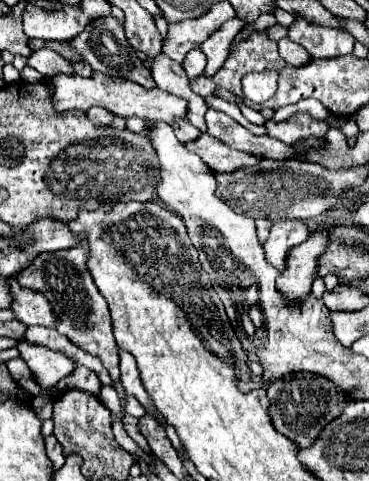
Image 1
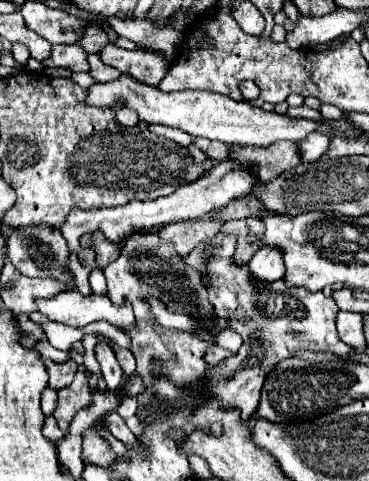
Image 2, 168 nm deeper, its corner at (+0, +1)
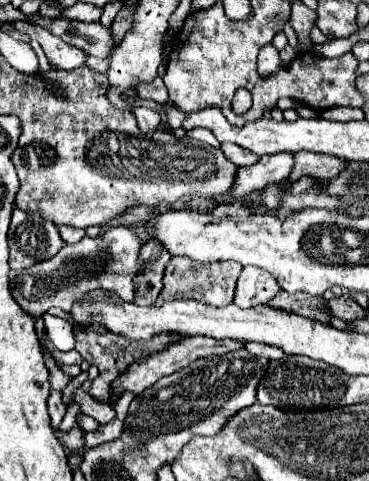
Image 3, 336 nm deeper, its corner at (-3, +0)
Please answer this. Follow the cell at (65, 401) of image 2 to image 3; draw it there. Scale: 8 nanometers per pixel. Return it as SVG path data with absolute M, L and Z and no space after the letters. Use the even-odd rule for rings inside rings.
M81 373L81 375L77 375L77 377L63 389L63 403L65 403L65 405L71 403L71 395L73 395L73 391L75 391L85 379L87 379L87 373Z

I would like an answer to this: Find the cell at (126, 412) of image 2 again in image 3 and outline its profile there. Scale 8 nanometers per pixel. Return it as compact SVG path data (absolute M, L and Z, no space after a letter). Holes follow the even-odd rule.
M125 391L121 397L119 397L119 401L115 403L115 413L117 413L117 419L125 419L125 415L127 415L127 409L129 409L129 403L133 401L133 393L131 391Z

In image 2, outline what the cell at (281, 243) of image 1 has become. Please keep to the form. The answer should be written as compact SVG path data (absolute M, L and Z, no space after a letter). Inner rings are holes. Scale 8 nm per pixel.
M262 246L248 266L252 276L264 282L274 282L284 276L284 258L280 258L280 250L272 250L272 246Z

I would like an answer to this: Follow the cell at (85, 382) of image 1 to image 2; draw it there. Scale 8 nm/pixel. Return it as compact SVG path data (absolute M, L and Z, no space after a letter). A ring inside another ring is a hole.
M44 358L44 366L46 366L48 374L50 374L48 386L54 388L54 390L70 386L72 380L74 380L74 376L76 376L76 372L78 372L78 364L74 360L68 360L64 364L56 364L56 362Z

